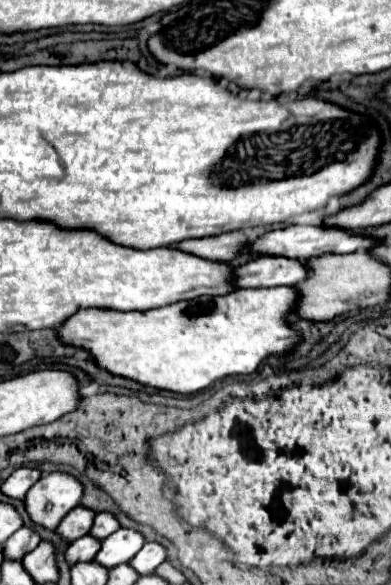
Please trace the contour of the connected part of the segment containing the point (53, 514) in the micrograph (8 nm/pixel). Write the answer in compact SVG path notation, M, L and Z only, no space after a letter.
M52 471L26 493L26 509L34 523L56 529L62 517L80 503L82 491L84 485L74 475Z

